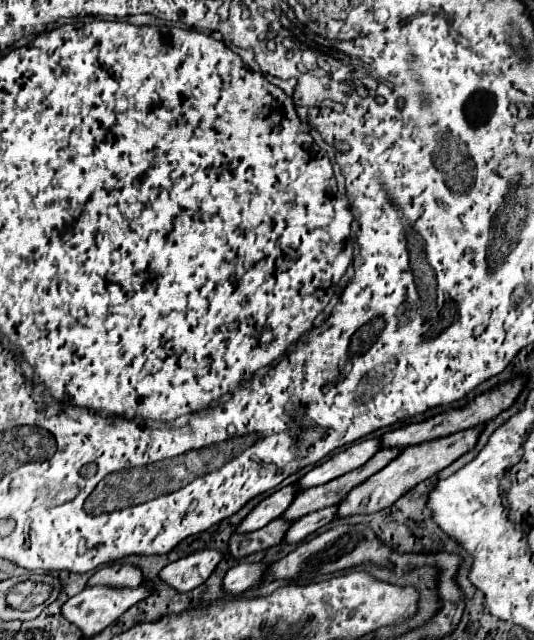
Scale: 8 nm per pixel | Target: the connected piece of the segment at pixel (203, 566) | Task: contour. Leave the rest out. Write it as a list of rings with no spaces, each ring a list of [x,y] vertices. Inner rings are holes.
[[[217,549],[197,551],[163,567],[159,577],[175,591],[187,593],[197,585],[201,585],[203,581],[207,581],[207,577],[215,571],[221,559],[223,559],[223,553]]]

